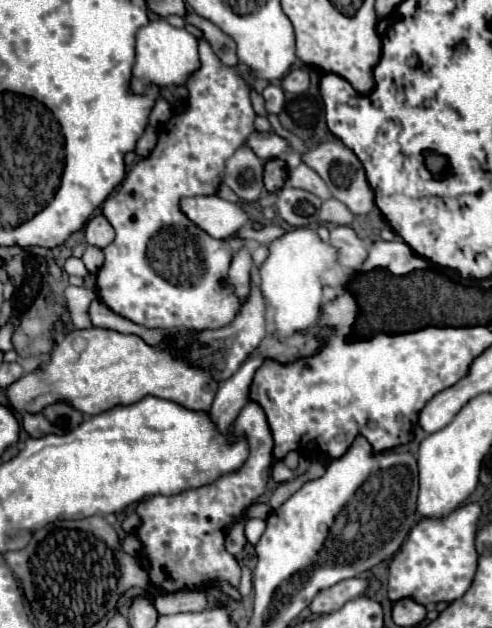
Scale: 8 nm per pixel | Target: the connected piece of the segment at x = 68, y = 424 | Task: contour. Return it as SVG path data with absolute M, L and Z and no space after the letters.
M65 403L49 405L37 415L23 413L23 429L31 437L43 435L65 435L83 423L83 415Z

